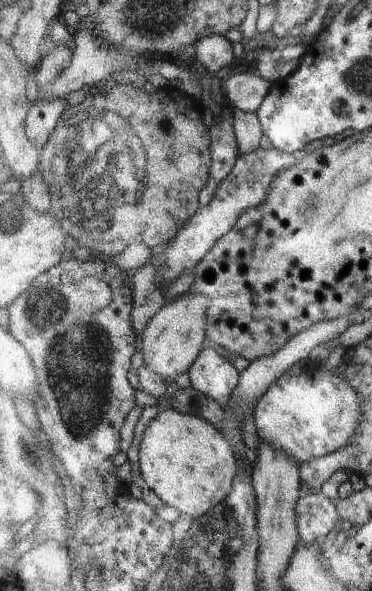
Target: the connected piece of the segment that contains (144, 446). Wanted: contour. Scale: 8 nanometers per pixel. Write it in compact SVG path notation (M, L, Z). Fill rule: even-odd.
M172 408L162 411L150 422L140 448L140 468L149 487L166 505L174 506L194 519L224 503L233 492L234 478L238 475L235 449L219 427L200 415L184 414Z

